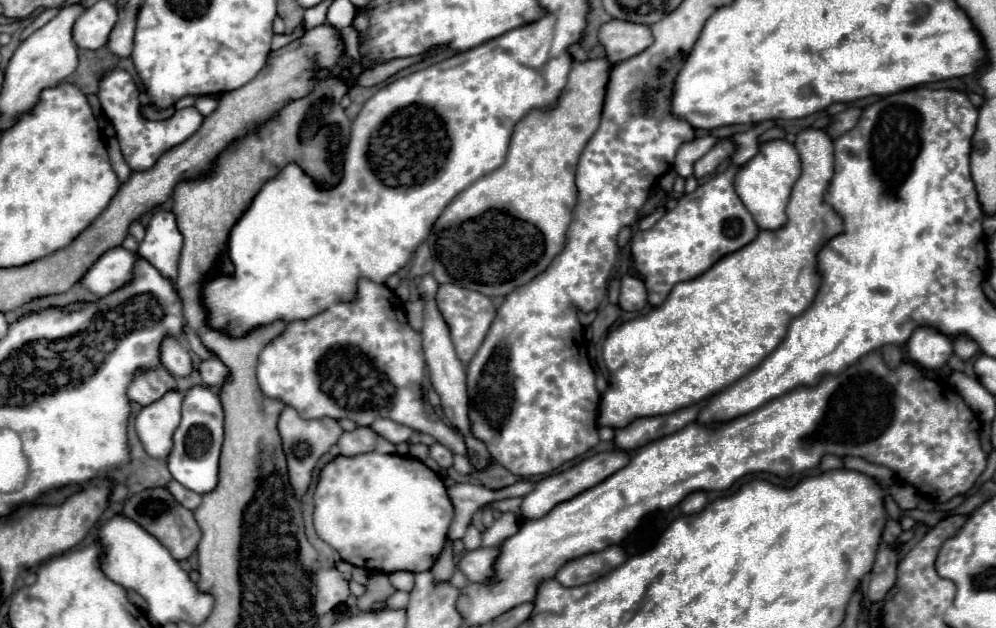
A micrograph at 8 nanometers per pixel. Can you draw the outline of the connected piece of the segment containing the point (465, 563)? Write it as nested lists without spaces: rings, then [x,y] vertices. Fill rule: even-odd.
[[[478,548],[464,552],[458,558],[456,568],[470,580],[470,582],[484,582],[488,576],[492,576],[492,564],[498,556],[500,548]]]

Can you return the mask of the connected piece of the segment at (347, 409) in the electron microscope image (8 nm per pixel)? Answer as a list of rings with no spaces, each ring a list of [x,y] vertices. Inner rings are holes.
[[[362,278],[358,282],[358,300],[332,304],[326,312],[308,320],[296,320],[286,324],[280,338],[272,340],[258,358],[258,384],[268,398],[276,398],[286,406],[292,406],[302,418],[350,418],[358,426],[368,426],[376,418],[390,418],[398,424],[410,426],[418,432],[432,434],[452,454],[468,458],[468,448],[458,430],[446,426],[428,400],[424,400],[422,382],[426,374],[426,362],[422,354],[420,334],[414,332],[406,320],[402,300],[384,284]]]

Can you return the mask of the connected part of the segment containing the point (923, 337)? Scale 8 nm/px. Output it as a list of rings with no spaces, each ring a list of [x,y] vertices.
[[[918,328],[908,340],[908,360],[922,370],[938,370],[952,354],[952,340],[934,328]]]

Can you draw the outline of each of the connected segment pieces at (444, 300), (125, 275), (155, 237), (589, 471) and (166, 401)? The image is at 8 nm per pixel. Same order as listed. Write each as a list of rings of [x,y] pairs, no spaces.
[[[444,284],[438,290],[438,308],[444,314],[444,320],[450,326],[450,334],[452,334],[452,342],[456,348],[458,358],[466,364],[472,360],[472,356],[476,354],[476,350],[480,348],[492,320],[494,320],[494,306],[492,300],[484,294],[476,294],[474,290],[464,290],[460,286],[452,286],[452,284]]]
[[[122,246],[104,252],[84,274],[80,284],[96,296],[106,296],[126,282],[132,280],[132,266],[136,262],[136,254],[124,250]]]
[[[154,210],[148,218],[146,236],[138,244],[138,254],[148,258],[166,278],[174,280],[178,276],[182,240],[176,214],[170,210]]]
[[[610,450],[610,452],[600,452],[600,454],[592,456],[592,458],[586,458],[586,460],[578,462],[572,468],[568,468],[566,472],[560,472],[560,474],[554,474],[554,476],[548,476],[548,478],[540,480],[534,486],[534,490],[522,498],[522,504],[520,504],[522,518],[524,520],[542,518],[556,504],[560,504],[560,502],[564,502],[568,498],[574,498],[576,494],[580,494],[580,490],[588,490],[588,486],[596,486],[596,482],[602,482],[604,478],[608,478],[608,474],[614,474],[616,470],[624,468],[626,464],[628,464],[628,454],[626,452]]]
[[[168,392],[136,416],[136,432],[152,458],[166,460],[172,452],[172,434],[180,424],[180,404],[182,394]]]

